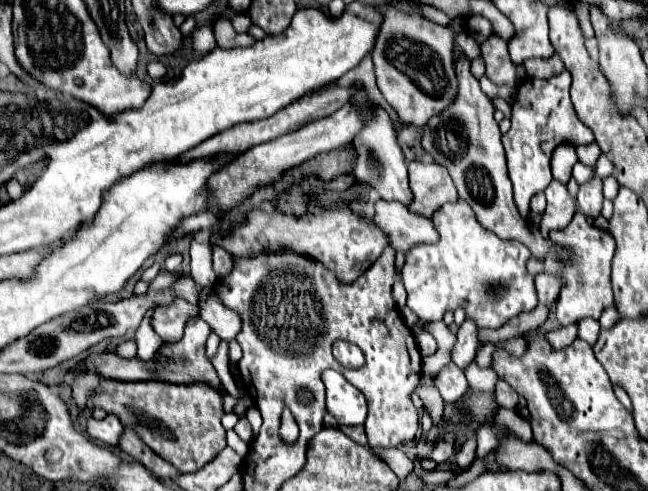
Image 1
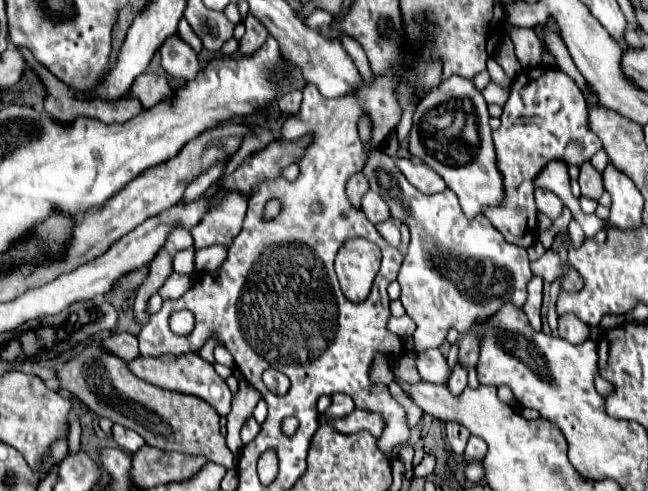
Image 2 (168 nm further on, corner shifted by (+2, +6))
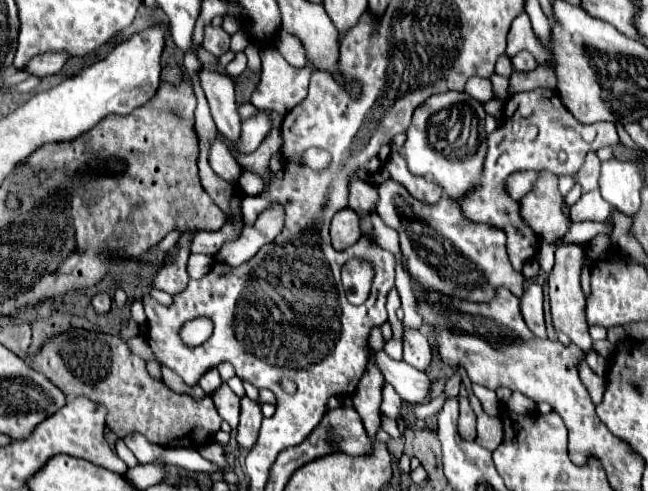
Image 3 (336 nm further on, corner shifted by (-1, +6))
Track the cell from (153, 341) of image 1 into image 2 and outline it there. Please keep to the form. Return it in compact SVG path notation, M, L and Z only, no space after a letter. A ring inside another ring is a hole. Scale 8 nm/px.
M174 271L159 289L158 293L163 300L177 299L191 287L191 282L191 278L188 275Z

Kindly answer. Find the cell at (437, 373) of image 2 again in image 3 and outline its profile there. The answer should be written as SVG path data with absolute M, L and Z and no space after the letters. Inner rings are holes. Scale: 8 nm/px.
M404 328L402 344L404 344L404 360L418 370L426 370L432 358L432 348L426 336L416 328Z

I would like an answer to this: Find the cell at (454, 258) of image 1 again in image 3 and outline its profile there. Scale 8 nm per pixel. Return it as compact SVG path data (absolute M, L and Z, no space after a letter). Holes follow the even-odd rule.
M394 180L378 188L378 216L400 236L400 246L408 258L408 268L422 288L438 290L470 302L488 302L494 290L504 286L512 294L522 296L524 276L516 272L506 254L506 234L490 224L474 224L462 216L460 206L452 198L440 198L434 206L426 206L412 198L404 186Z

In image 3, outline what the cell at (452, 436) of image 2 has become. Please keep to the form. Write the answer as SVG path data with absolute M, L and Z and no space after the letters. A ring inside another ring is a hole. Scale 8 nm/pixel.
M460 384L460 418L458 418L458 432L460 436L464 436L464 440L474 440L476 438L476 414L470 406L468 400L468 390L464 384Z

